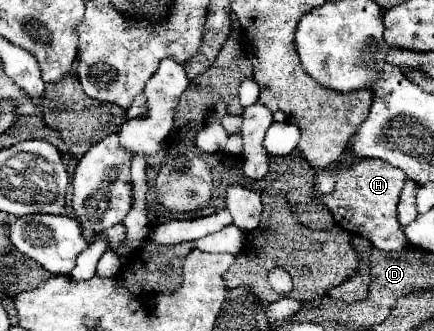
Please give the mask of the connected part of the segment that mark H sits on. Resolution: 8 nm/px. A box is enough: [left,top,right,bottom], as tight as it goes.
[322,159,408,251]

